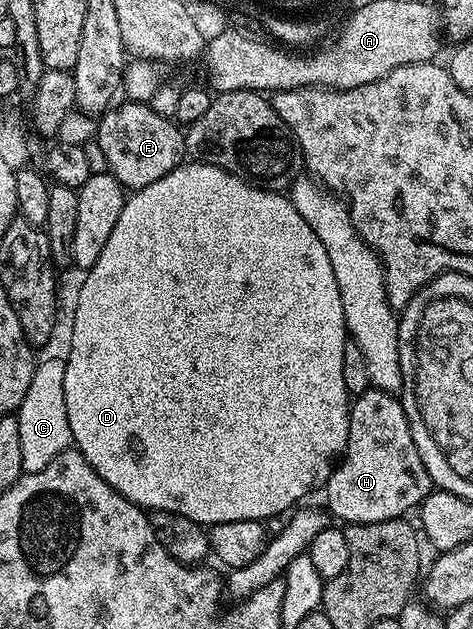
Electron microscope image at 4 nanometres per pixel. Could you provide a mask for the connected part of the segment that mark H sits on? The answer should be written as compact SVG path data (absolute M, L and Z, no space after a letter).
M370 389L364 391L361 395L356 396L352 400L349 408L349 432L347 433L347 445L339 460L339 465L334 466L332 473L329 475L329 480L323 484L323 492L325 491L325 503L328 514L334 520L340 521L342 524L348 525L351 523L374 523L375 521L387 521L394 518L395 511L393 511L393 503L413 503L413 505L420 505L423 500L429 496L430 491L434 490L431 477L427 473L427 469L423 465L423 457L419 457L419 449L415 449L415 441L411 437L411 425L407 421L407 413L403 409L400 398L396 394L387 391L378 391Z

